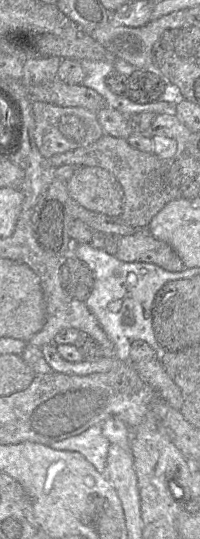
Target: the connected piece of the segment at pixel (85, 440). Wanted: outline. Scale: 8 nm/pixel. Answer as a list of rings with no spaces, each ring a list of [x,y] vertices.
[[[97,423],[78,435],[54,441],[48,446],[54,450],[79,452],[98,472],[104,474],[109,445],[102,433],[102,423]]]

